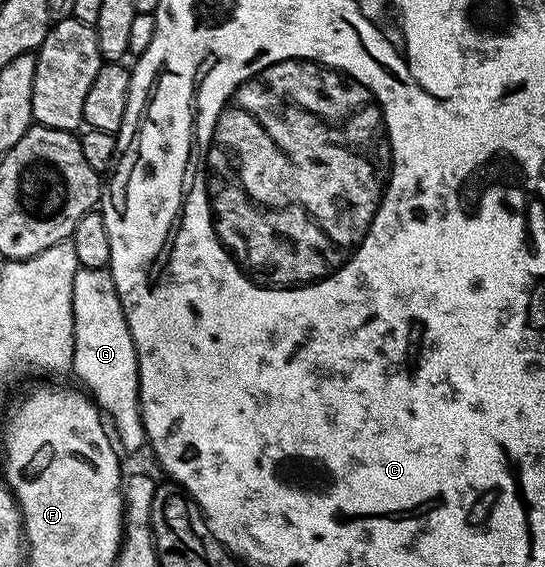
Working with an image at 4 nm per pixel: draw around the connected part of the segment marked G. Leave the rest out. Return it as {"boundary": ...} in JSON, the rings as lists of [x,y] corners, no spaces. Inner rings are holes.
{"boundary":[[[106,268],[106,269],[79,269],[78,272],[76,272],[76,274],[74,275],[74,299],[72,300],[72,314],[74,315],[74,359],[72,360],[72,368],[71,368],[71,372],[73,374],[76,373],[76,377],[78,380],[81,381],[83,386],[83,388],[86,390],[87,394],[89,397],[92,398],[93,402],[95,402],[95,404],[97,406],[99,406],[99,408],[101,410],[103,410],[103,412],[106,414],[107,417],[107,413],[108,412],[108,417],[107,420],[110,422],[111,425],[111,421],[112,420],[112,425],[114,428],[116,428],[116,433],[118,436],[120,436],[120,445],[119,448],[121,450],[123,450],[122,448],[125,449],[126,452],[128,453],[136,453],[139,451],[140,448],[145,448],[146,445],[146,438],[144,435],[144,424],[142,423],[142,419],[140,418],[140,376],[138,375],[138,359],[136,358],[136,348],[134,347],[134,339],[132,338],[132,336],[130,335],[130,327],[128,326],[128,324],[126,323],[126,315],[124,314],[124,308],[122,307],[122,303],[120,302],[120,300],[118,299],[118,291],[116,290],[116,284],[114,283],[114,279],[112,278],[112,271],[111,268]]]}

